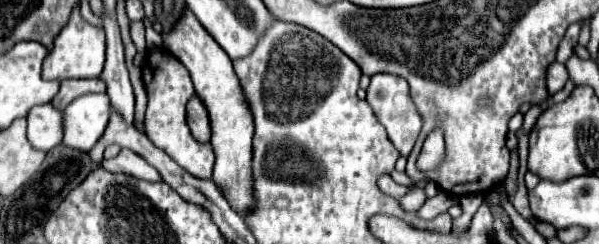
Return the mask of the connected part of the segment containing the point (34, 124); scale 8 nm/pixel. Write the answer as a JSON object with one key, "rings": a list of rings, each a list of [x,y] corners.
{"rings":[[[38,105],[28,113],[28,141],[32,147],[50,151],[62,143],[62,111],[54,105]]]}

